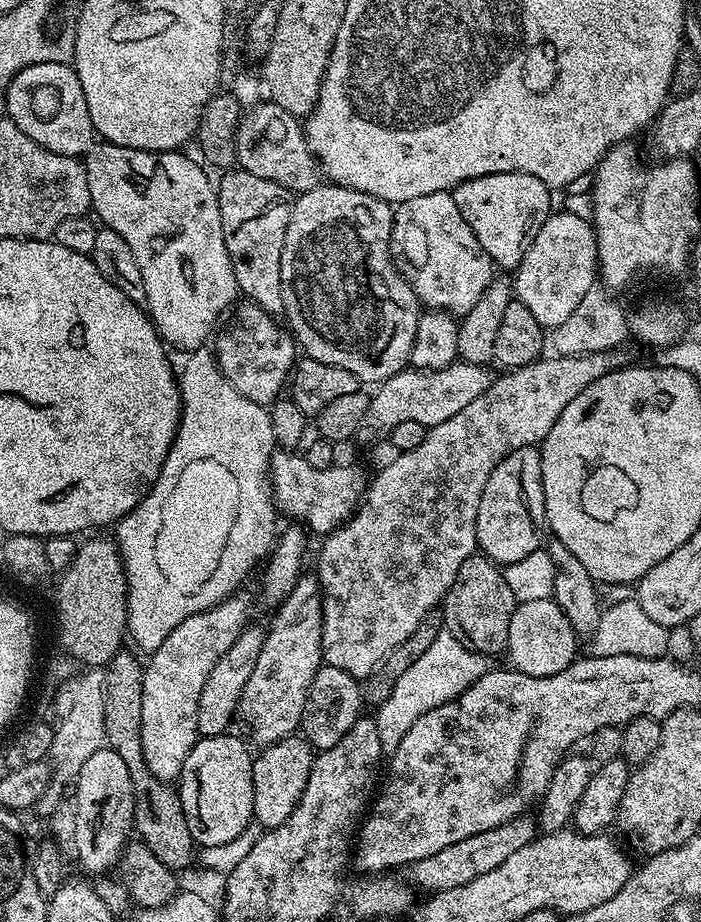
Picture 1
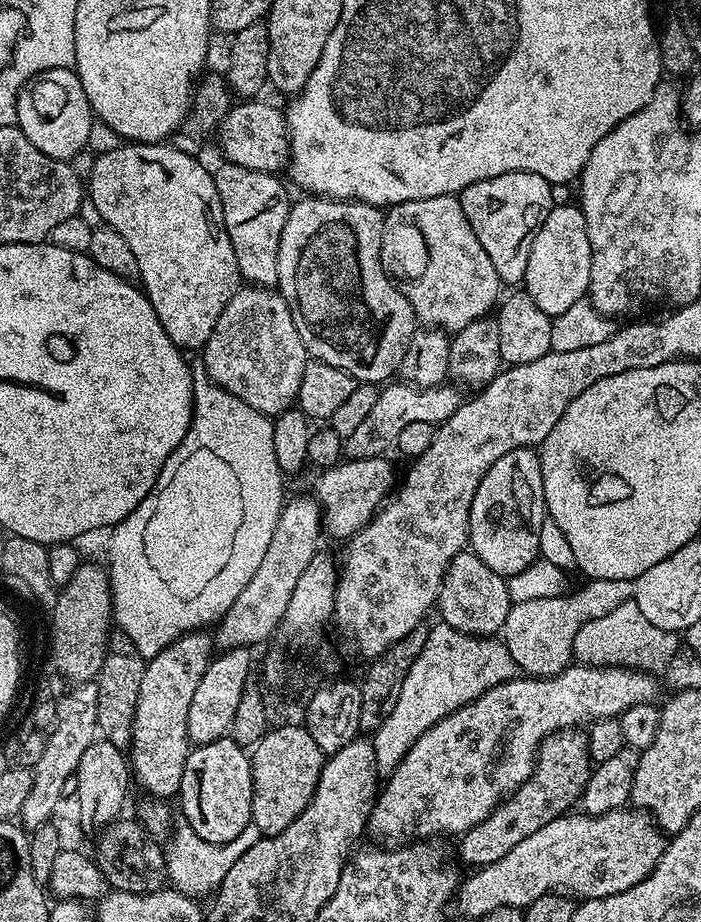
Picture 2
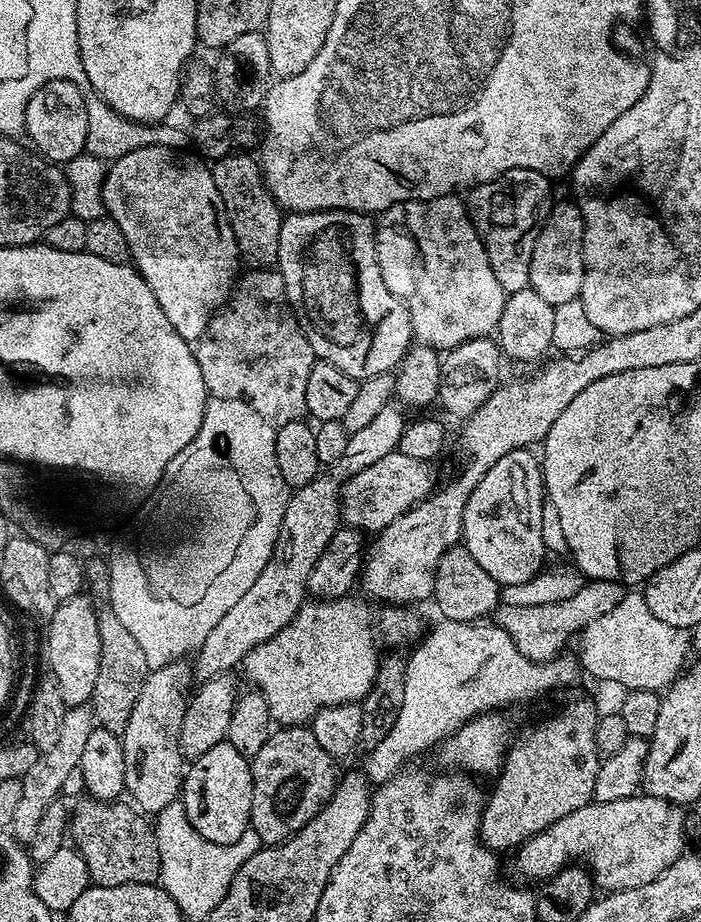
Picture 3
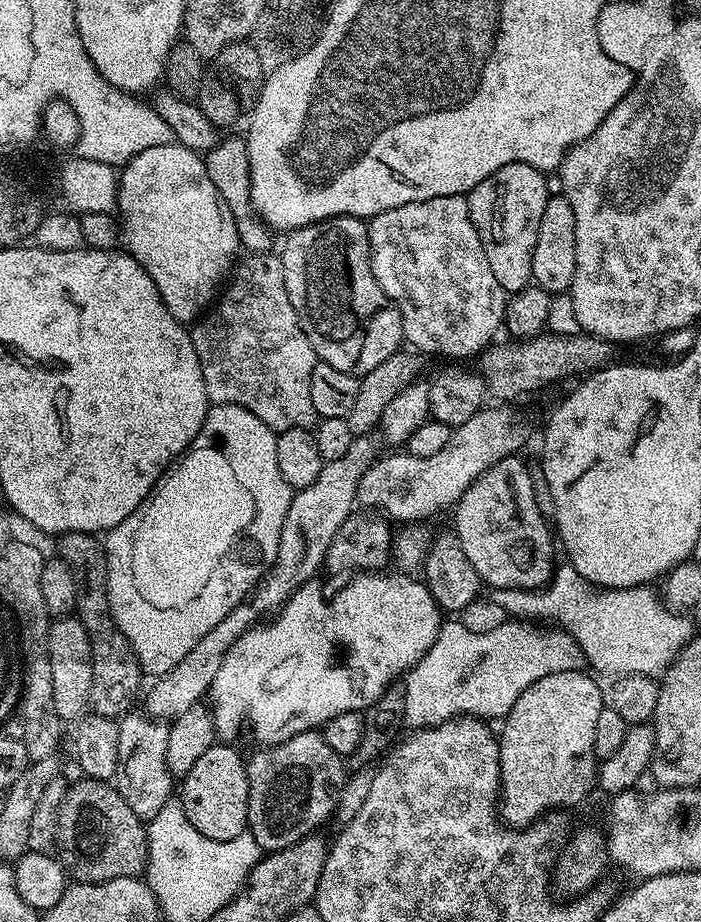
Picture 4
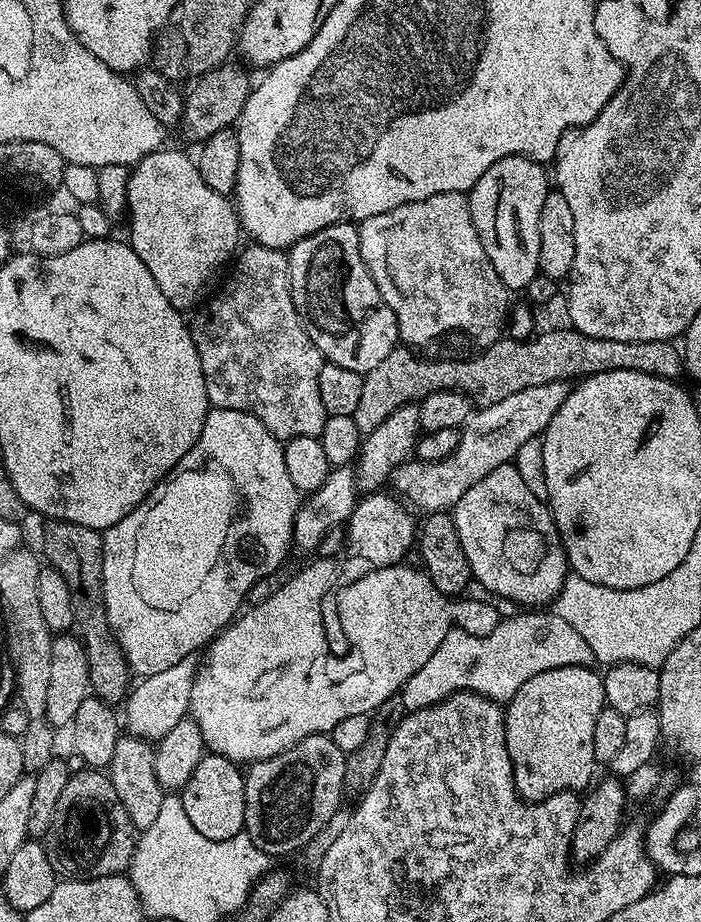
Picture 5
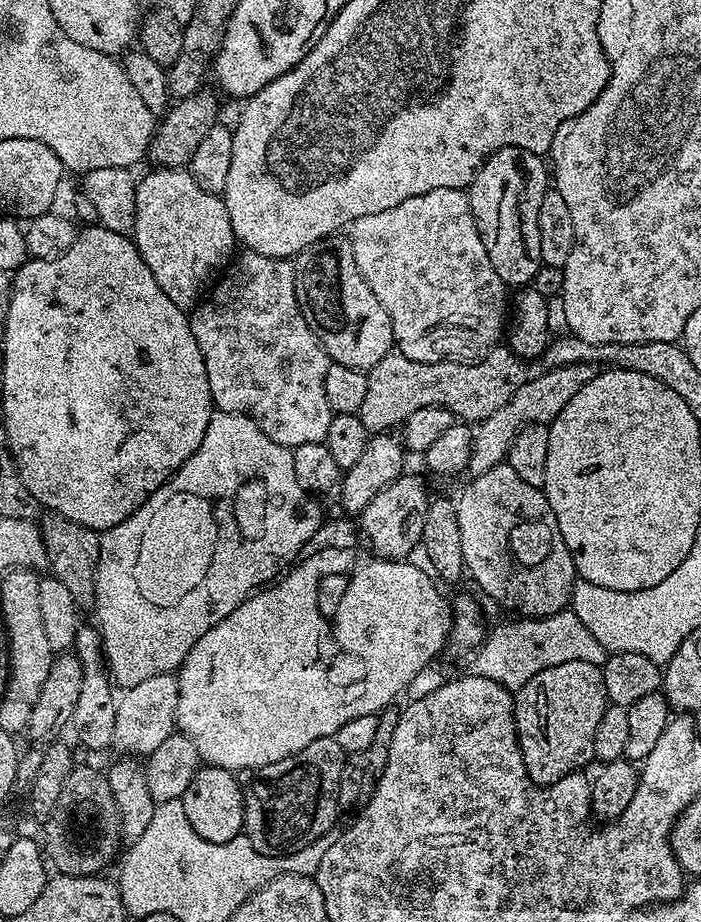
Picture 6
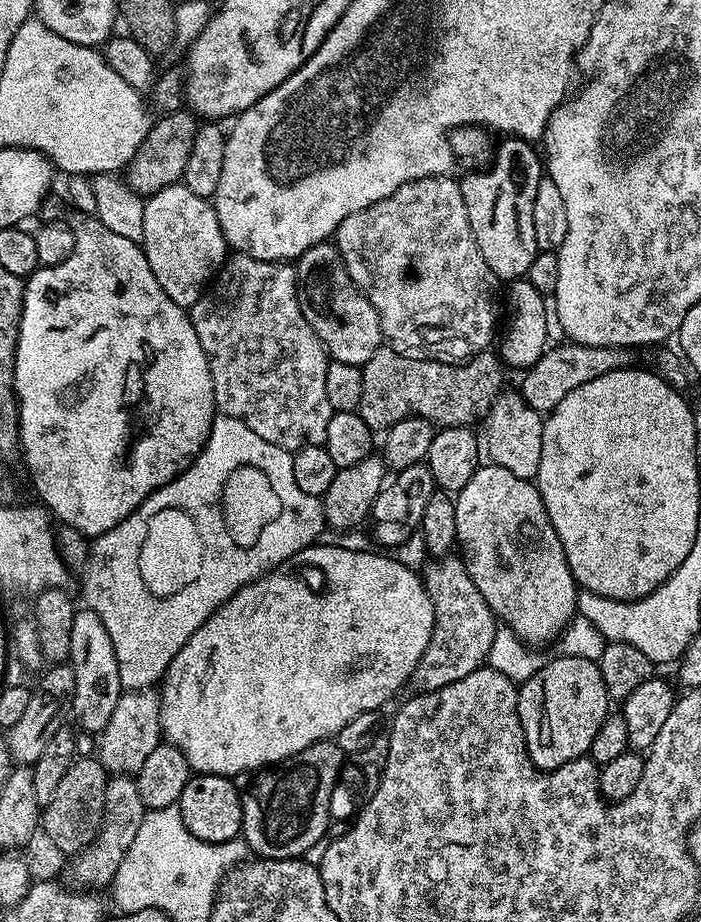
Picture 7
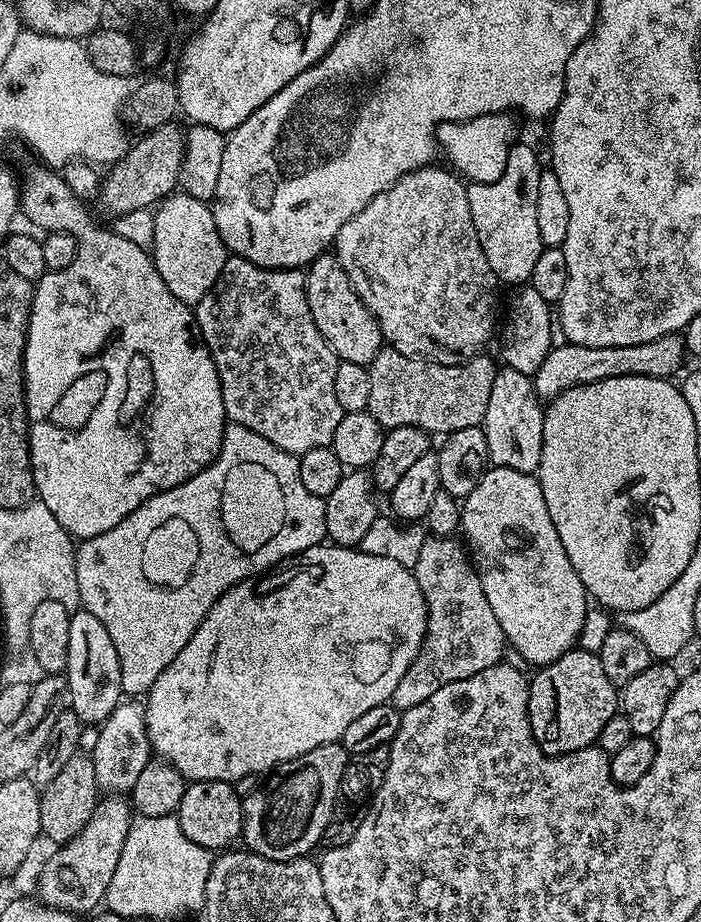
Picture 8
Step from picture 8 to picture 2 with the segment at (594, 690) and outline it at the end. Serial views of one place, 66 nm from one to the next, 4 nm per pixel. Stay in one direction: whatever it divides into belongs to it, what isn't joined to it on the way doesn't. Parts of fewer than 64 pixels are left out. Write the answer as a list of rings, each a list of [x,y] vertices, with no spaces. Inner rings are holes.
[[[579,727],[552,732],[536,751],[536,768],[530,778],[522,782],[522,786],[518,786],[518,790],[503,800],[485,820],[478,822],[478,826],[459,837],[461,858],[472,864],[473,869],[484,868],[506,858],[506,854],[510,854],[518,842],[542,830],[546,822],[554,822],[554,818],[565,815],[571,809],[568,807],[579,801],[589,771],[587,735]]]

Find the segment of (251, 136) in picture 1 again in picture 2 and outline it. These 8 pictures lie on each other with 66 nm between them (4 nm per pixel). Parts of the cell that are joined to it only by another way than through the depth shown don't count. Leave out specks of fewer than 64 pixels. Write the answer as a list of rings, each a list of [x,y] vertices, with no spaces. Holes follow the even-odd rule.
[[[248,98],[233,103],[220,122],[219,136],[220,144],[224,147],[223,159],[227,163],[246,166],[246,170],[262,170],[273,174],[279,173],[287,165],[288,122],[285,113],[267,104],[264,98]]]

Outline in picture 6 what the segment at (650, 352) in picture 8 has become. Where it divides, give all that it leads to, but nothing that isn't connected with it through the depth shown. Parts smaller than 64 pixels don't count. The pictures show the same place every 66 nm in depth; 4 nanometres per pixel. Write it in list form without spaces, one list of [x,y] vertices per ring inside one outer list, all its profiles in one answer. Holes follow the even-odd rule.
[[[571,364],[561,368],[549,368],[541,371],[541,376],[533,375],[525,384],[518,386],[514,398],[510,398],[510,402],[506,402],[506,406],[502,406],[502,410],[494,410],[494,414],[490,414],[490,418],[481,420],[475,425],[472,434],[472,453],[466,465],[467,471],[470,470],[469,473],[472,476],[481,476],[486,474],[486,470],[490,470],[495,464],[505,463],[508,450],[517,433],[528,425],[547,426],[551,424],[558,414],[562,414],[562,406],[566,406],[566,402],[570,402],[570,398],[574,394],[578,394],[578,390],[582,390],[582,386],[586,386],[586,382],[590,382],[596,377],[597,371],[598,368],[595,364]]]

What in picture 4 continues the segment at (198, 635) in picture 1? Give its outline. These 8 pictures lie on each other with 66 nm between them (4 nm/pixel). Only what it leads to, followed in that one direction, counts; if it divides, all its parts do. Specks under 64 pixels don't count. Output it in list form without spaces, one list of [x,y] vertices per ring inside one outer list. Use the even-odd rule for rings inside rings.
[[[133,710],[119,721],[120,729],[118,730],[118,770],[114,777],[114,787],[122,794],[126,806],[138,814],[141,822],[147,822],[166,806],[166,802],[173,799],[174,796],[174,777],[172,771],[168,769],[166,762],[166,744],[168,742],[169,725],[165,721],[155,719],[143,711]]]

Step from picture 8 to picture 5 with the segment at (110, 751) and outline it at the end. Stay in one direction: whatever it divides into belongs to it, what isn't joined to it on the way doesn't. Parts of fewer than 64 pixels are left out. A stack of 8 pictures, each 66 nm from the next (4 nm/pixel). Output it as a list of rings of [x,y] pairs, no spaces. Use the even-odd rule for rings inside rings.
[[[187,656],[178,662],[178,666],[170,666],[170,670],[161,670],[159,674],[143,677],[129,691],[122,704],[122,724],[133,736],[142,740],[158,742],[170,729],[178,726],[178,722],[186,719],[190,712],[190,694],[196,681],[198,660],[196,656]]]

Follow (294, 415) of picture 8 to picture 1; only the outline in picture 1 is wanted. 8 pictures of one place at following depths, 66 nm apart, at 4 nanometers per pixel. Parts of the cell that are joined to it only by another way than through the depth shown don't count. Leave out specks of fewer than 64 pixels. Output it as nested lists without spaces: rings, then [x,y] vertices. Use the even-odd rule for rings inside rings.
[[[251,302],[242,304],[235,309],[237,312],[232,325],[220,337],[215,337],[216,361],[222,374],[226,374],[230,386],[234,386],[234,390],[238,390],[242,398],[250,398],[250,402],[255,404],[272,406],[281,399],[280,391],[283,388],[285,391],[295,369],[298,345],[291,331],[281,321],[280,325],[273,313],[262,310]]]

